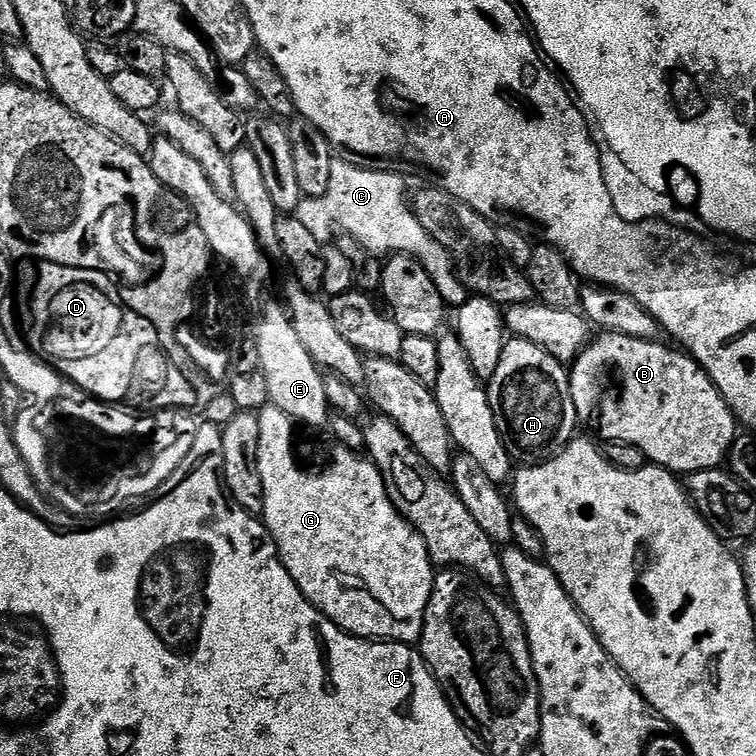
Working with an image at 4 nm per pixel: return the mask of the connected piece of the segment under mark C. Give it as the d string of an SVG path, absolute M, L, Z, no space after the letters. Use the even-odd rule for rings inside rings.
M334 159L330 186L325 194L328 197L328 212L295 212L298 222L302 222L302 226L306 226L306 230L310 230L310 234L314 234L314 238L318 238L322 245L327 245L340 233L353 236L355 240L362 242L366 251L377 258L397 254L412 256L428 271L430 278L434 278L434 286L438 286L445 305L465 304L470 293L456 271L452 255L442 246L438 246L438 242L434 242L434 238L426 234L422 222L418 222L410 203L410 192L408 196L407 190L404 189L403 178L396 172L383 172L380 169L383 167L380 166L359 168L358 165L351 164L356 162L348 160Z

